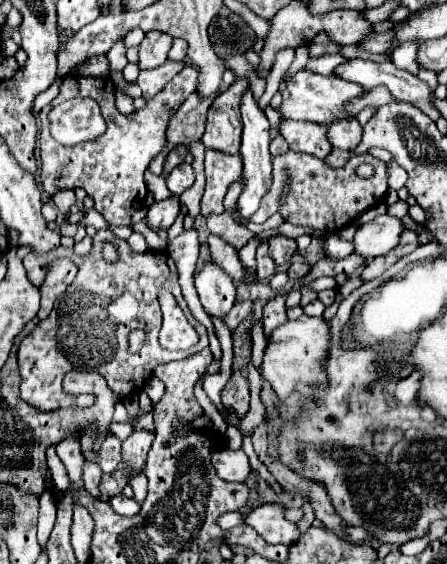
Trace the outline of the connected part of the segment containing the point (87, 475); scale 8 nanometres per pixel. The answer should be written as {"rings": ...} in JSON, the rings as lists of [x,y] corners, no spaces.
{"rings":[[[85,462],[83,464],[83,480],[85,480],[85,490],[93,496],[93,498],[101,498],[99,494],[99,476],[101,476],[101,468],[93,462]]]}

